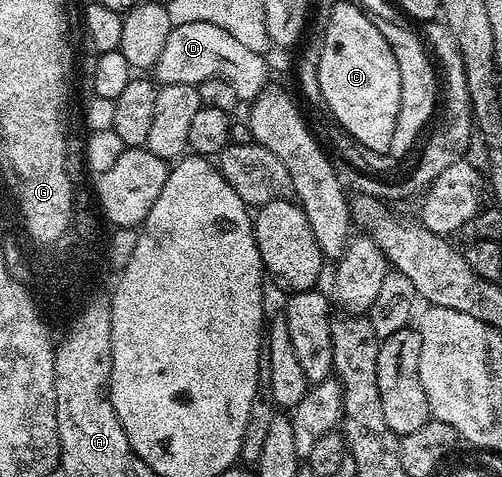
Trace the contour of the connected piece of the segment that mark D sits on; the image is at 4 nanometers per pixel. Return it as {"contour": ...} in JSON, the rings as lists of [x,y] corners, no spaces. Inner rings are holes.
{"contour":[[[191,21],[187,25],[173,26],[151,75],[161,85],[196,85],[208,79],[222,79],[235,89],[238,100],[252,101],[270,82],[269,67],[265,62],[266,56],[251,53],[251,49],[247,49],[243,41],[231,37],[227,29],[219,29],[219,25],[211,25],[207,21]]]}

